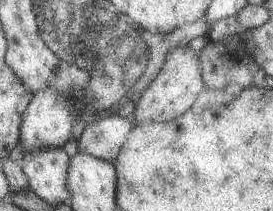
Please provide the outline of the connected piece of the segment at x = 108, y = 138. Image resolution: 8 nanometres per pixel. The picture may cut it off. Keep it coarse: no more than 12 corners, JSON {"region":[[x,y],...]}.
{"region":[[128,112],[91,124],[78,151],[114,163],[132,131]]}

